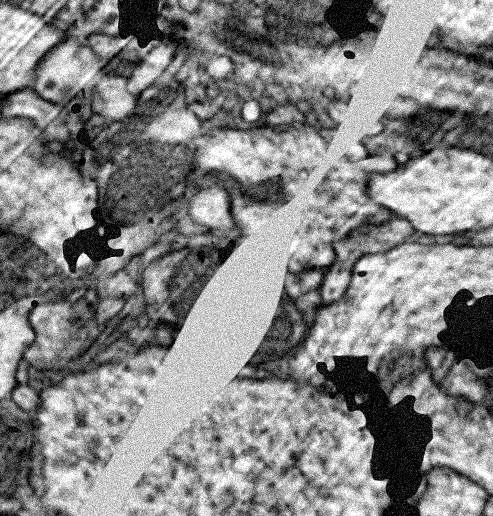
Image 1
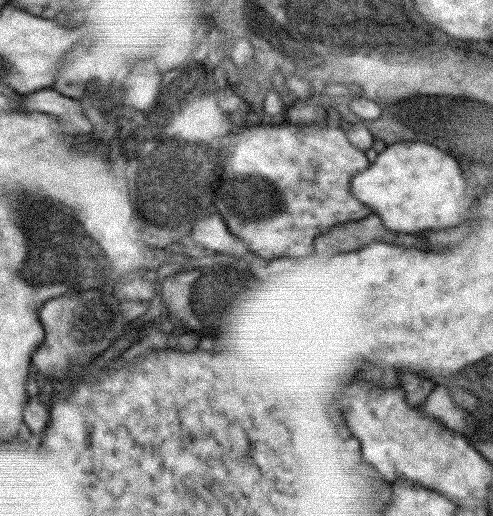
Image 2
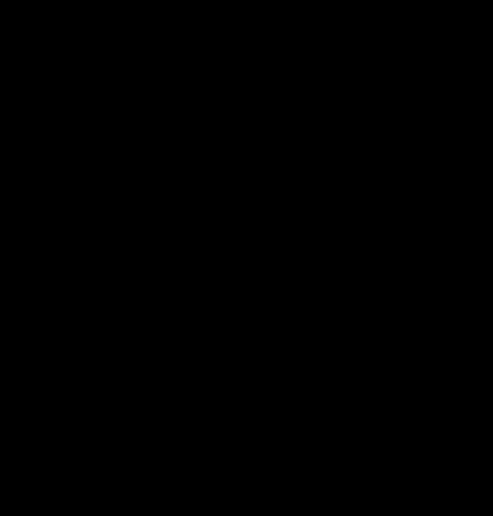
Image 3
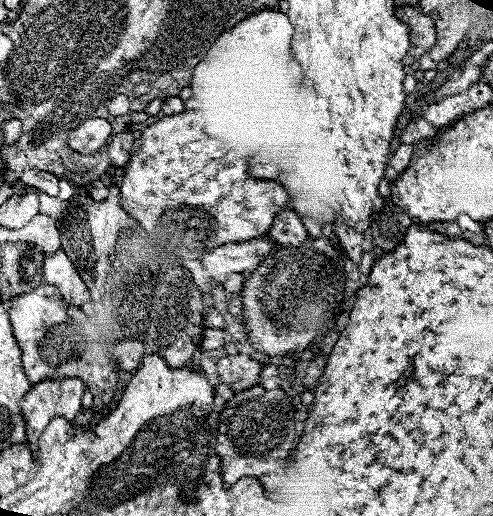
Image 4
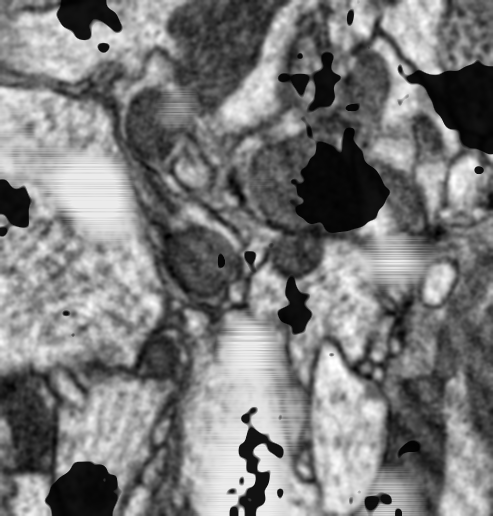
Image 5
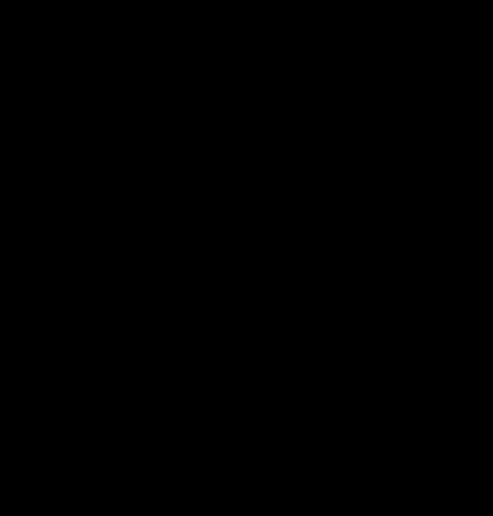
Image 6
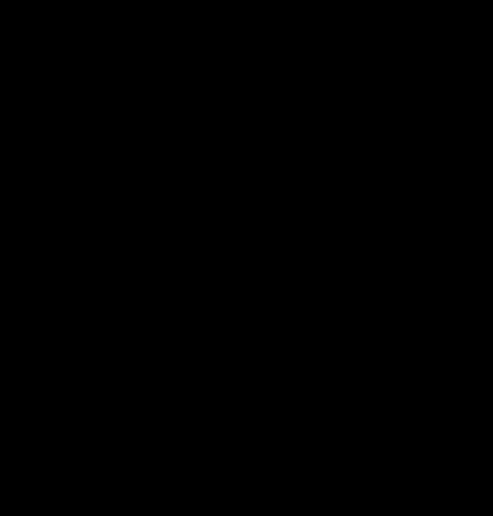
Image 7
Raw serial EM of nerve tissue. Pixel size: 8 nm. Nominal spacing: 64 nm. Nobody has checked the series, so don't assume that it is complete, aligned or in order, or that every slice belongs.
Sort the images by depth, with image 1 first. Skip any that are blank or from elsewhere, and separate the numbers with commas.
1, 2, 4, 5

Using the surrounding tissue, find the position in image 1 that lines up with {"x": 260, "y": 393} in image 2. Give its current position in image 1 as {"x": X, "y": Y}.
{"x": 306, "y": 410}

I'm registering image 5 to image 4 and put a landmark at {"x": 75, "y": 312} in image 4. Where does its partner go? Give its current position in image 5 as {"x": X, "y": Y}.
{"x": 372, "y": 121}

